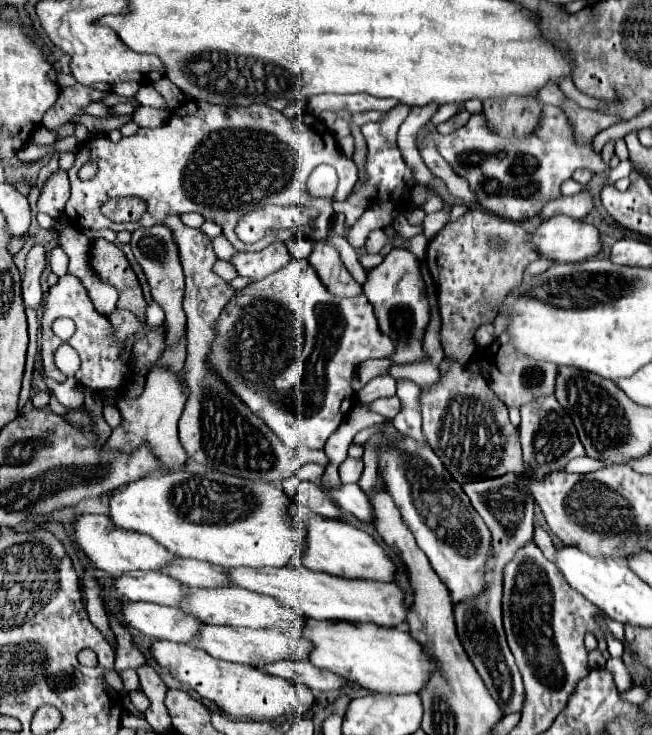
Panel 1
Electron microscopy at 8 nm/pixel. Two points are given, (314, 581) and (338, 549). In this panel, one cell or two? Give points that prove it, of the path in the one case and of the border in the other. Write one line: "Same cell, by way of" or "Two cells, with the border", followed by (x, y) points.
Two cells, with the border (298, 563), (306, 566), (309, 570), (326, 572), (341, 578), (397, 583)

